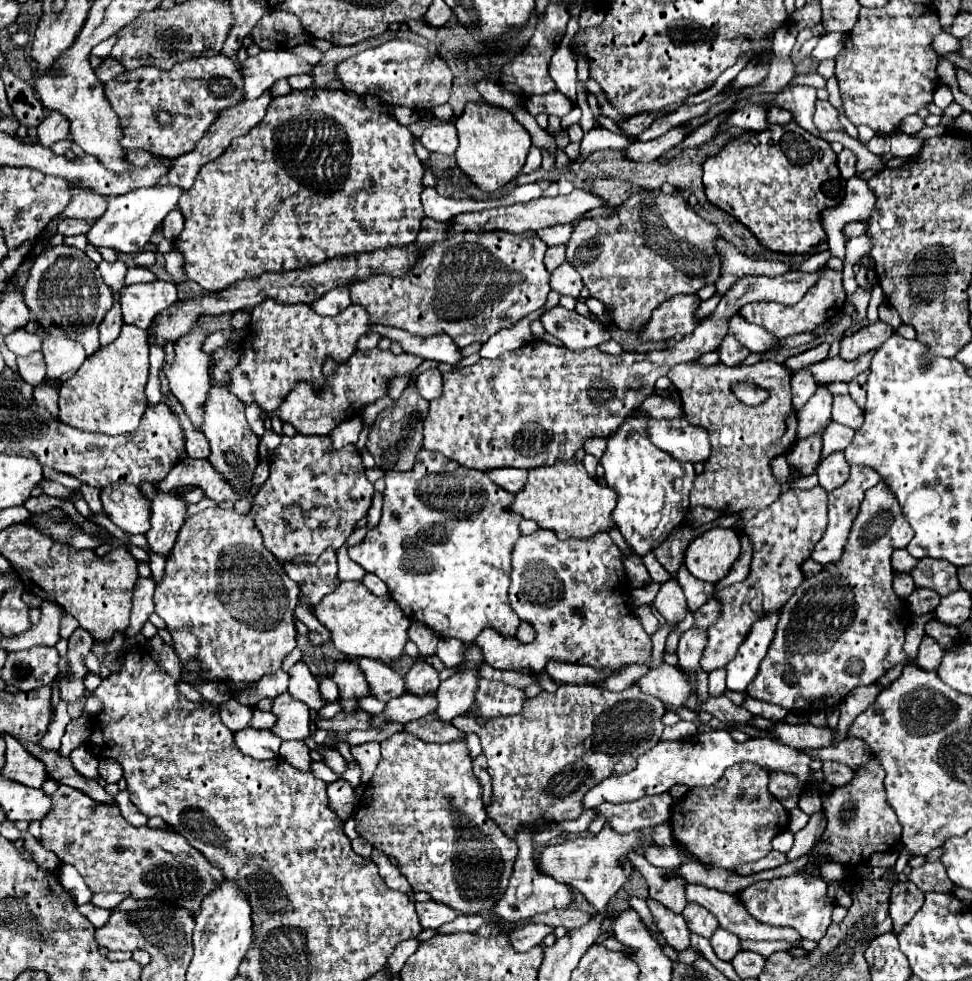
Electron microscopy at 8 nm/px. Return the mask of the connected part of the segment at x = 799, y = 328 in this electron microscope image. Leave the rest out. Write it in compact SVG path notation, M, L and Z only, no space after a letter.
M825 266L825 268L819 268L815 274L817 274L817 284L809 288L809 292L803 296L803 302L795 306L779 306L775 302L753 302L753 304L745 304L745 308L741 308L739 314L751 324L757 324L765 328L767 332L773 332L773 336L777 338L787 338L793 334L815 330L823 322L837 316L843 310L845 300L847 300L847 294L843 288L843 272L831 270Z

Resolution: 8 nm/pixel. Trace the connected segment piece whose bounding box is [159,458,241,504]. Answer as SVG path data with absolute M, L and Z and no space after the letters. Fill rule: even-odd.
M185 458L173 468L173 472L169 472L165 480L159 482L161 492L175 492L181 486L199 486L205 496L215 500L217 504L225 500L241 500L241 492L233 488L233 484L229 486L229 482L225 482L225 476L221 476L221 472L217 472L209 464L209 460Z

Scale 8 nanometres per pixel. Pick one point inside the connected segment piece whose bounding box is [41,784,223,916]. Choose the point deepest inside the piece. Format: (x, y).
(112, 856)

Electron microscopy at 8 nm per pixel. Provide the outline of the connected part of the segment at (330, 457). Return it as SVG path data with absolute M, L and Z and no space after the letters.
M297 432L295 436L283 436L281 448L283 454L273 452L269 460L269 478L253 498L251 516L255 520L257 530L263 534L265 548L281 564L315 564L323 550L339 550L345 544L349 534L355 530L357 520L361 520L367 514L375 488L365 476L363 458L355 444L333 452L329 434L301 436Z

